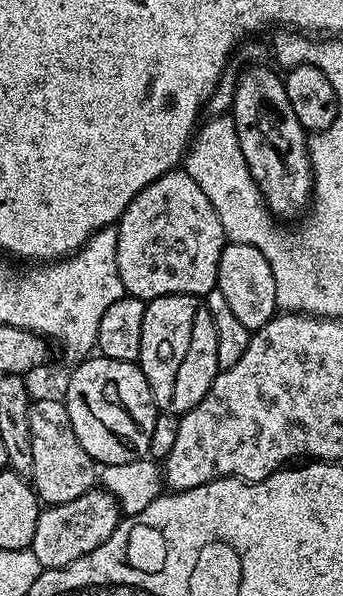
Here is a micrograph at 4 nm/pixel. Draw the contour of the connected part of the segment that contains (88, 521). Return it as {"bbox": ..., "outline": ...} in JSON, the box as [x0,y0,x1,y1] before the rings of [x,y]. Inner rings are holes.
{"bbox":[31,490,122,569],"outline":[[[104,490],[88,492],[75,498],[75,502],[54,504],[39,514],[31,550],[35,558],[39,558],[42,569],[65,568],[107,542],[122,519],[122,508],[111,493]]]}

